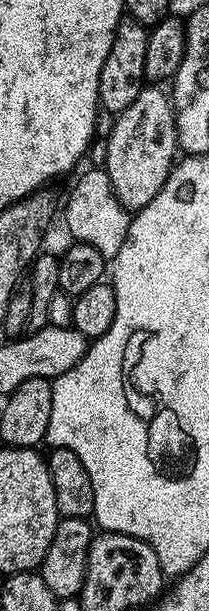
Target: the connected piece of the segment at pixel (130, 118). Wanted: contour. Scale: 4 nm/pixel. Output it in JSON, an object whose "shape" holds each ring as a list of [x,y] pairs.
{"shape":[[[143,88],[137,99],[133,99],[133,103],[129,103],[129,107],[114,118],[115,126],[107,141],[105,168],[117,199],[128,211],[145,208],[163,190],[163,184],[167,182],[167,175],[176,160],[175,111],[170,96],[159,89],[162,88]]]}

